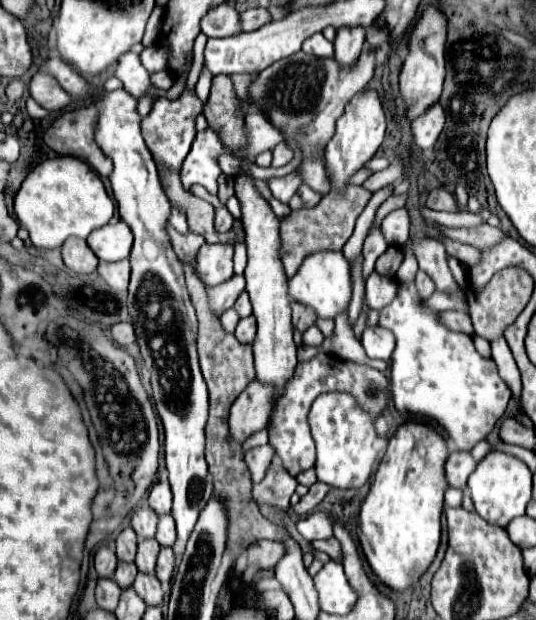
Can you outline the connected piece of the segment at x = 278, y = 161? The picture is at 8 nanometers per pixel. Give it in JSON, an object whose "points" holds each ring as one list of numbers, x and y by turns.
{"points":[[279,143,279,145,275,145,275,149,273,149,271,167,273,167,273,169,283,167,283,165,287,165,291,159,293,159,293,151,287,147,287,143]]}

